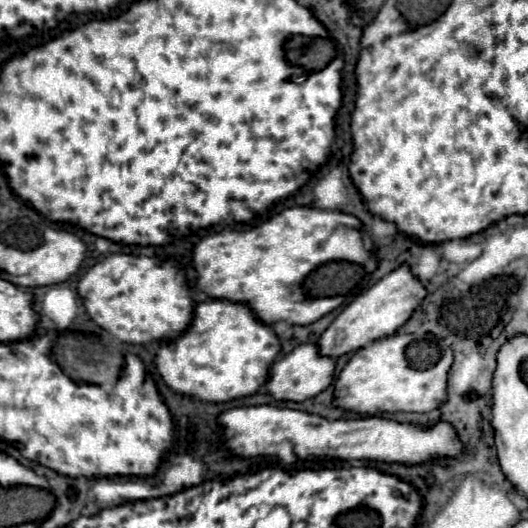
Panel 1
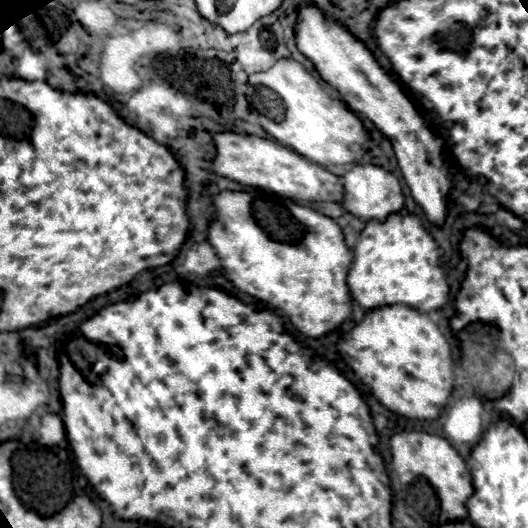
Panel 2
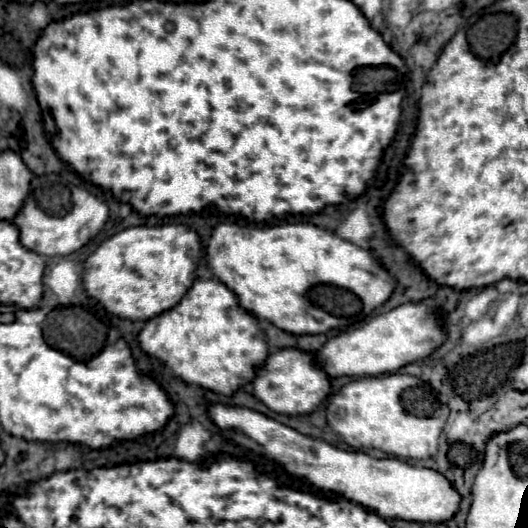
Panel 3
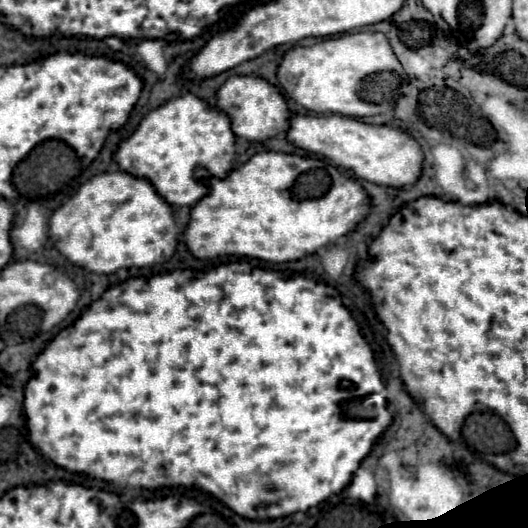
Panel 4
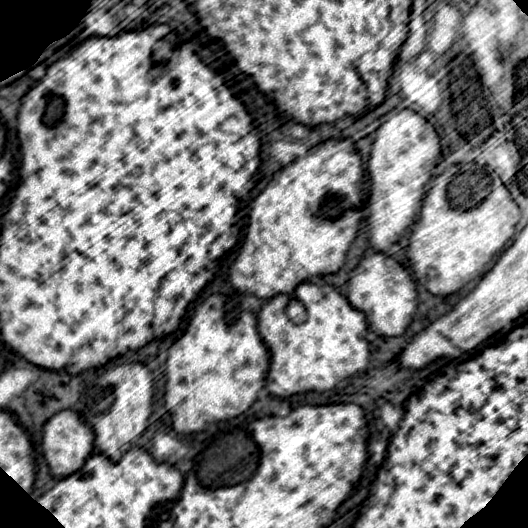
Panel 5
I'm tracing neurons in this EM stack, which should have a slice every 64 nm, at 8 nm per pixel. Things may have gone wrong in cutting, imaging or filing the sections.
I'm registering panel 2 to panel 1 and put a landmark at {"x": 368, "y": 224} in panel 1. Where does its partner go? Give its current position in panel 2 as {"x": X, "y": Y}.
{"x": 210, "y": 224}

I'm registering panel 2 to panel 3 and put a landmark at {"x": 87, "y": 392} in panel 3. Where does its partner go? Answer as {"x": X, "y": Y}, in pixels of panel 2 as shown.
{"x": 508, "y": 294}

